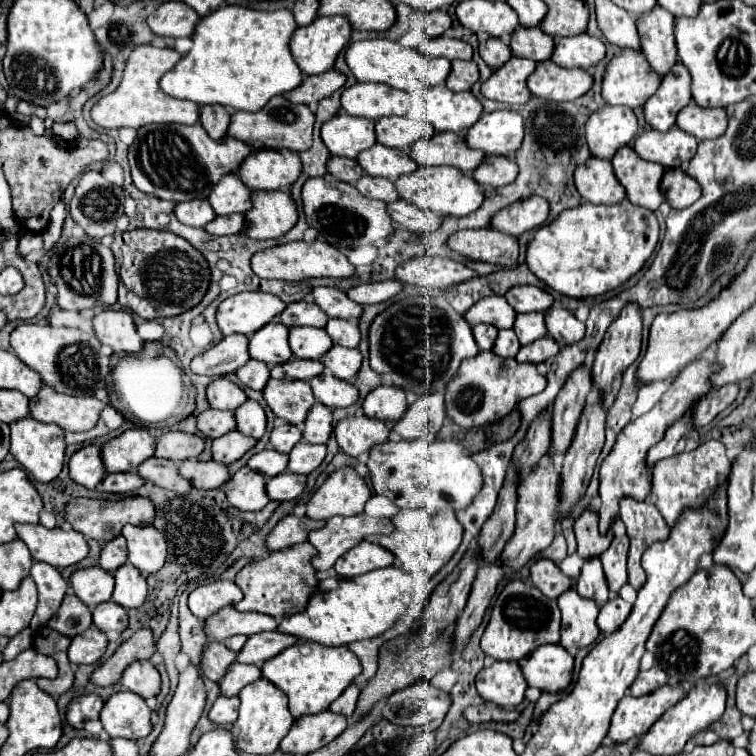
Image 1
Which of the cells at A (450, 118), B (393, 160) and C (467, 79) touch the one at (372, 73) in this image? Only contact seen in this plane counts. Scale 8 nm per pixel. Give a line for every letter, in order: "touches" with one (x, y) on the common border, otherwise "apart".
A: touches (435, 85)
B: apart
C: touches (450, 72)

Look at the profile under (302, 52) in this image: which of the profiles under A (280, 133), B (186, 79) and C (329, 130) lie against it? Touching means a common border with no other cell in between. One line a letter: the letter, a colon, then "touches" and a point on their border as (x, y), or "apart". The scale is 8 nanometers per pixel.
A: apart
B: touches (291, 52)
C: apart

